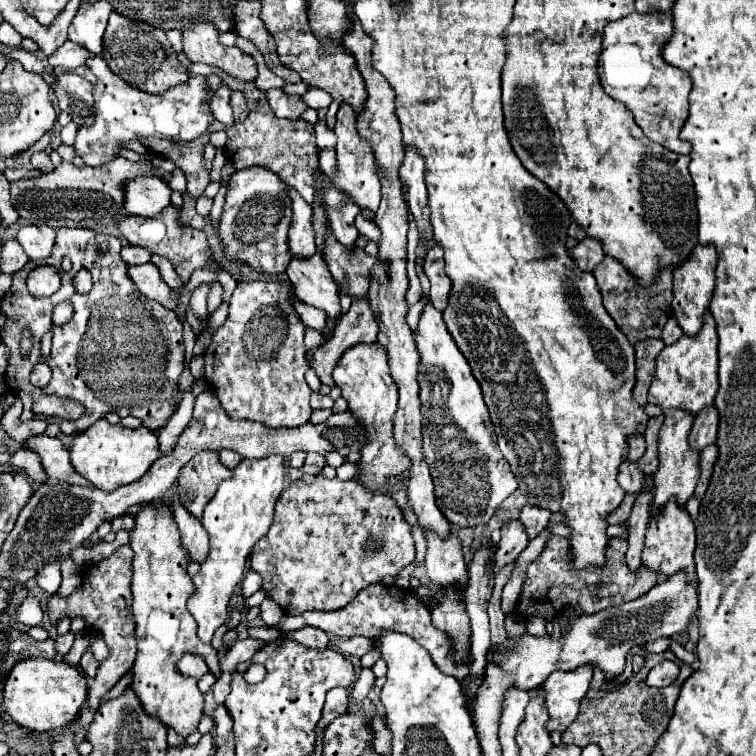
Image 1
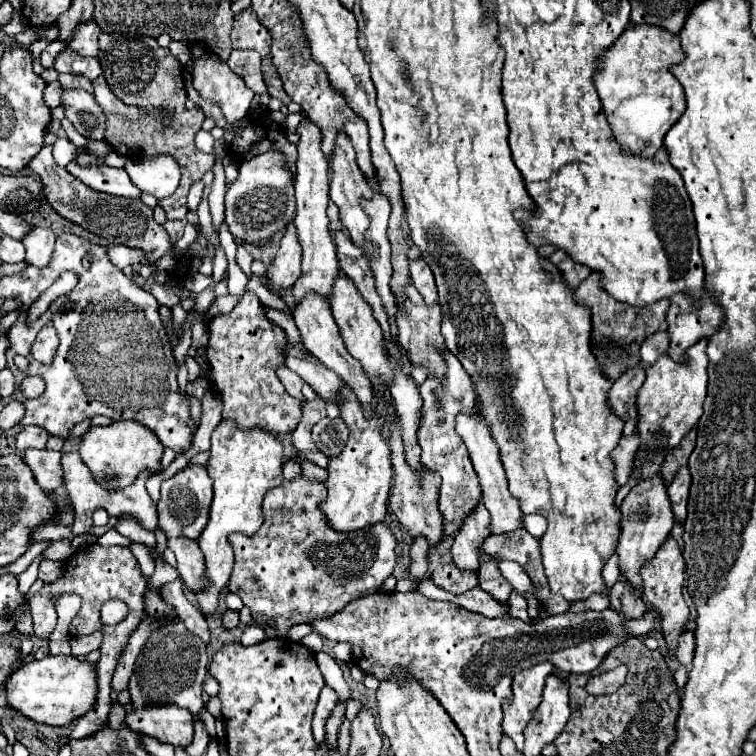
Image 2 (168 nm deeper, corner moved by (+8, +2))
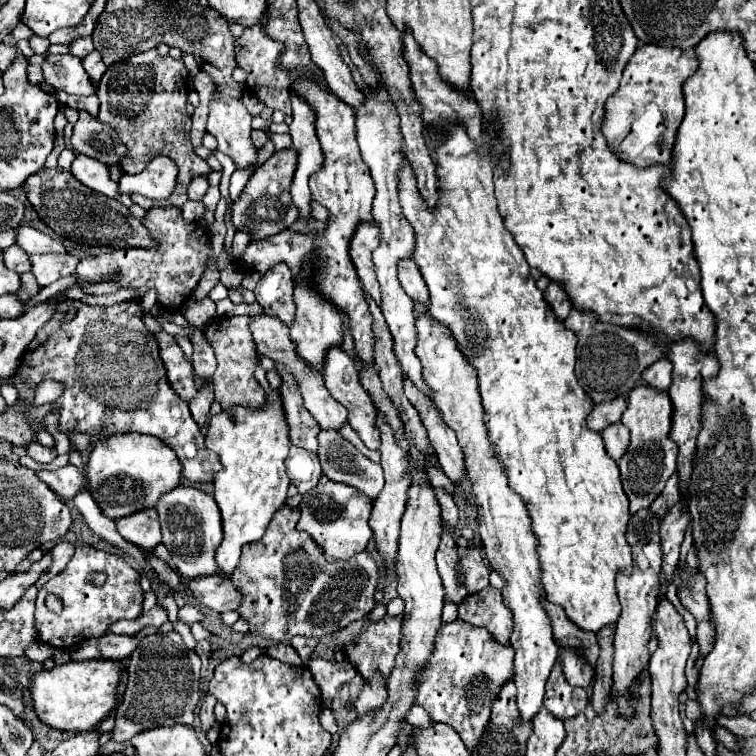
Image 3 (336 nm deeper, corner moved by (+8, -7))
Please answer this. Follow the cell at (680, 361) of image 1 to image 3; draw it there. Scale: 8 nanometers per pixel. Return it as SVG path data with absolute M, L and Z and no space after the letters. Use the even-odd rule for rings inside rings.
M637 386L627 396L627 410L621 422L631 430L631 444L623 458L617 462L621 470L623 490L631 504L631 514L649 508L661 494L669 476L677 470L677 444L669 438L671 430L671 400L667 392L657 392L649 386Z

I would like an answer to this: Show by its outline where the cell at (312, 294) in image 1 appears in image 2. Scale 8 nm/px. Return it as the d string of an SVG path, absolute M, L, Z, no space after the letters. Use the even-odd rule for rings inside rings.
M307 293L307 297L303 297L303 301L299 301L299 305L293 307L293 319L301 331L301 337L303 337L303 345L305 349L317 357L323 365L327 365L327 369L335 371L353 391L355 395L359 397L363 409L365 409L365 415L371 415L371 403L373 403L373 391L371 391L371 381L367 381L361 365L357 359L353 359L349 355L349 351L345 349L343 345L343 337L339 333L339 327L335 325L335 319L333 319L333 313L329 309L329 303L323 301L323 297L315 297L313 293Z

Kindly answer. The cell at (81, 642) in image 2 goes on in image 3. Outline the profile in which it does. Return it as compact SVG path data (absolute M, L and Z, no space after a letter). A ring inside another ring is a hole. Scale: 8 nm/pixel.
M107 634L99 640L99 650L101 656L105 658L117 658L117 660L127 660L135 648L137 648L137 638L135 636L115 636Z

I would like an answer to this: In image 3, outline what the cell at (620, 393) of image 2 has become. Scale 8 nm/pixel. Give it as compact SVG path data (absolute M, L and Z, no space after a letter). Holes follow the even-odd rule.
M615 398L615 400L611 400L611 402L595 404L593 410L591 410L591 414L587 416L587 428L599 432L599 430L603 430L603 428L609 426L609 424L619 422L625 408L627 408L625 398Z

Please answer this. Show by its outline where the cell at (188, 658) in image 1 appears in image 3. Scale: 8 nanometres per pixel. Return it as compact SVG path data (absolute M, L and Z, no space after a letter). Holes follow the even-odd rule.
M177 632L151 634L145 636L137 650L133 652L129 666L129 682L123 696L123 702L115 714L115 728L111 740L129 742L135 734L151 730L157 726L175 726L175 724L193 724L195 706L201 700L199 690L199 672L201 660L193 650L183 646L183 640Z

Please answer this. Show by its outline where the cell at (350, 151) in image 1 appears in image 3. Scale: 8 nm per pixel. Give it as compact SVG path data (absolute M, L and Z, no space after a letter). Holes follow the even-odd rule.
M363 222L353 240L351 240L351 260L357 268L357 276L363 282L363 290L377 302L381 304L381 290L375 274L375 264L371 260L371 252L379 246L379 228L375 222Z

